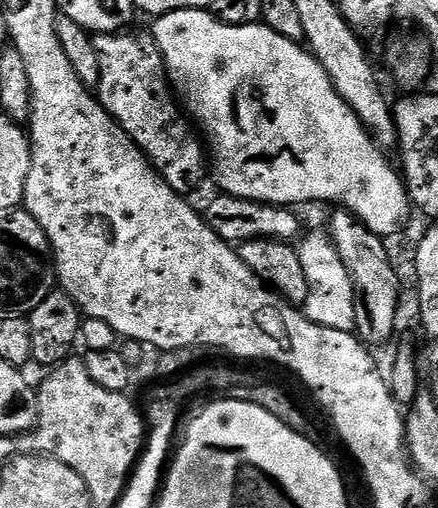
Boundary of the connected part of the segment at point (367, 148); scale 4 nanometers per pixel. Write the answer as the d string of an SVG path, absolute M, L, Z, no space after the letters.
M167 23L156 24L159 26L153 29L153 36L167 64L168 78L186 112L197 125L199 120L201 133L203 128L210 172L215 172L215 181L226 196L280 207L332 201L332 206L347 210L384 239L391 239L404 228L413 206L402 176L387 163L388 156L372 140L353 107L341 99L325 67L302 44L290 41L264 23L163 24Z

